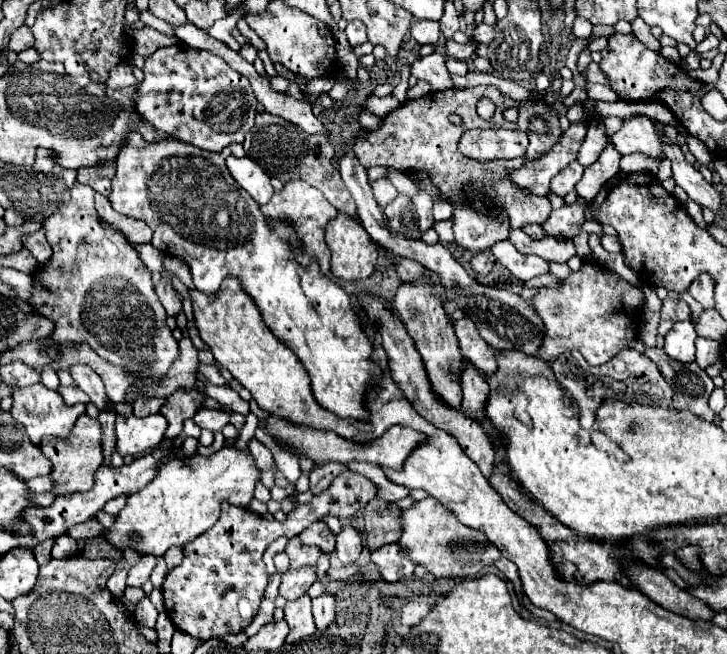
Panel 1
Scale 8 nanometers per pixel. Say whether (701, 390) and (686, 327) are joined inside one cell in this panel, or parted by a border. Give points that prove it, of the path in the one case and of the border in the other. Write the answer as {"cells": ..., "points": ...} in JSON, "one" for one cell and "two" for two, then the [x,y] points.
{"cells":"two","points":[[664,348],[665,352],[671,358],[679,360],[679,362],[691,363],[695,361]]}

